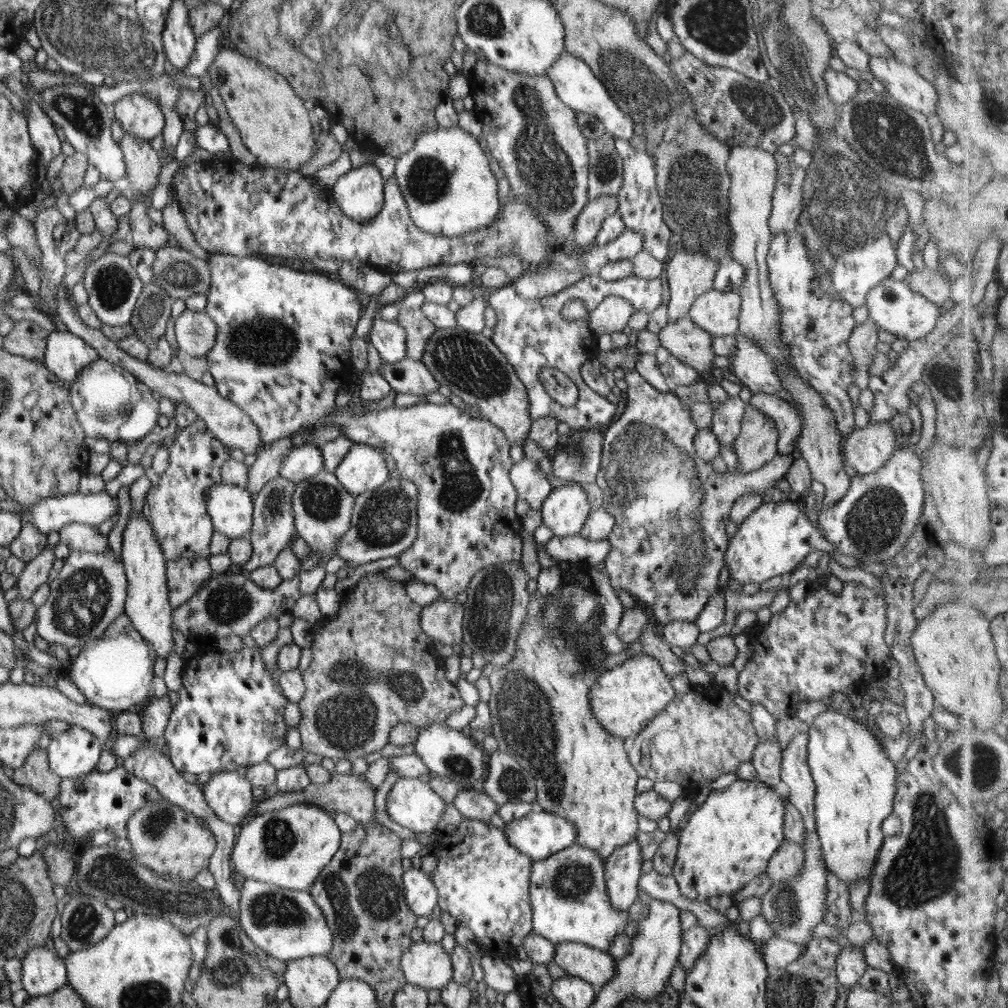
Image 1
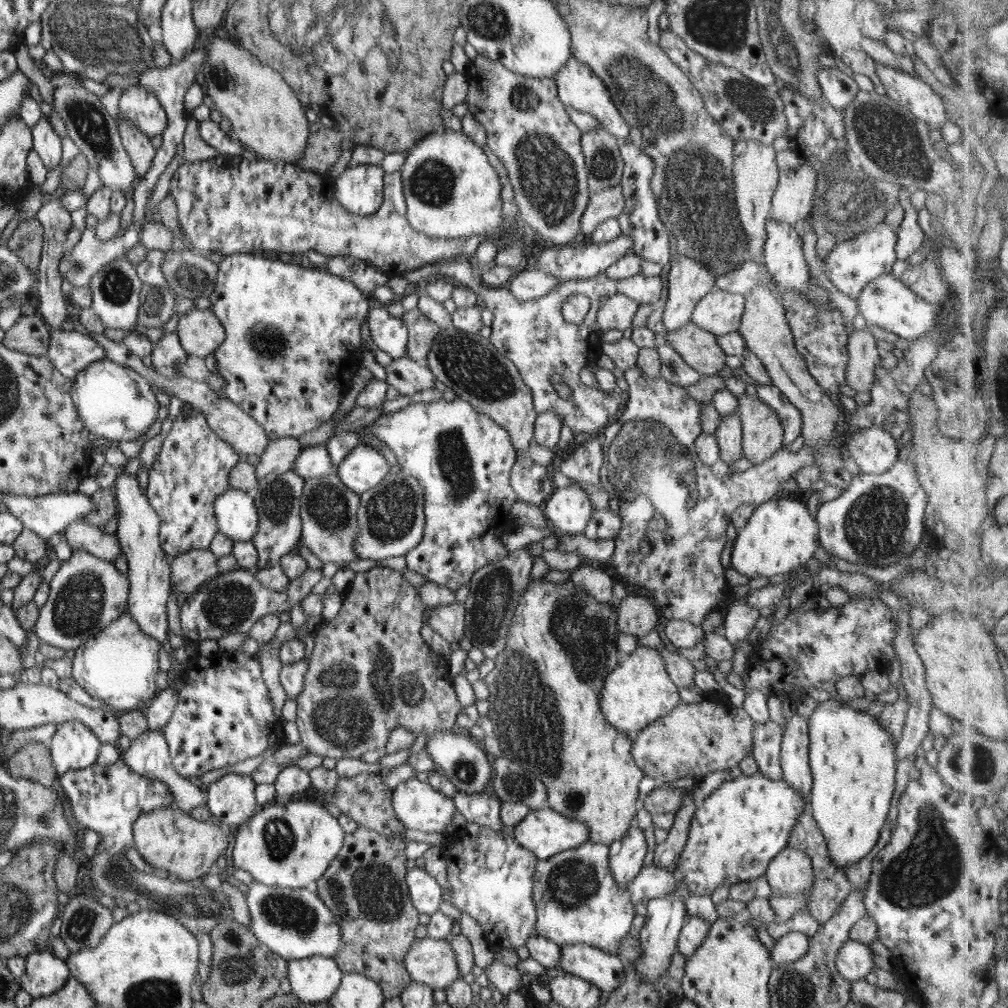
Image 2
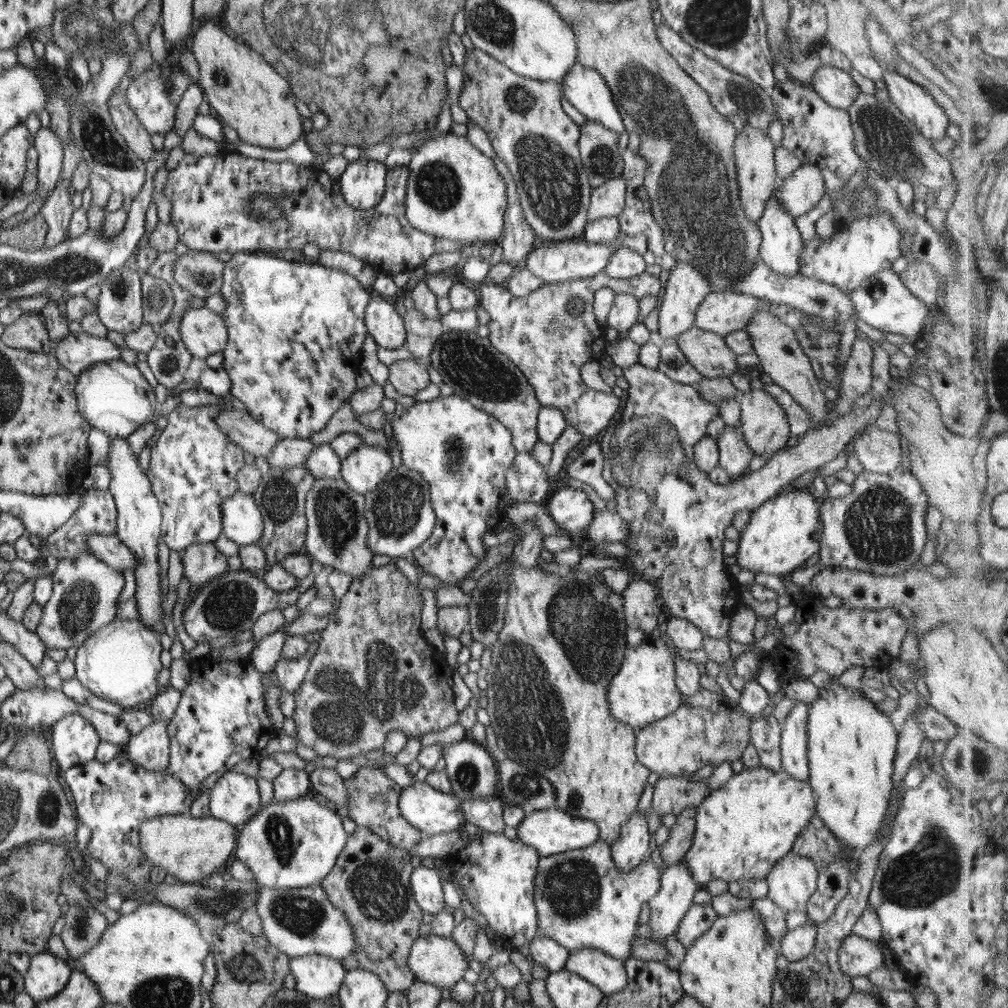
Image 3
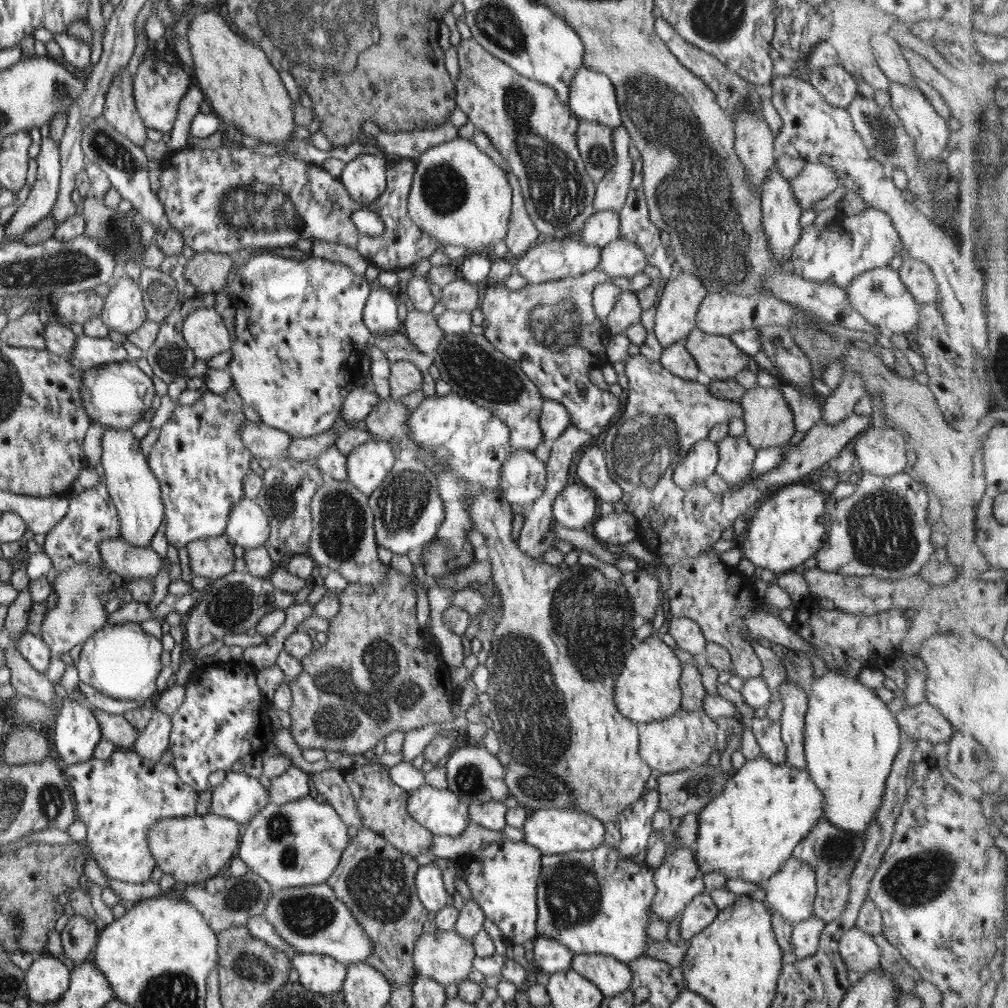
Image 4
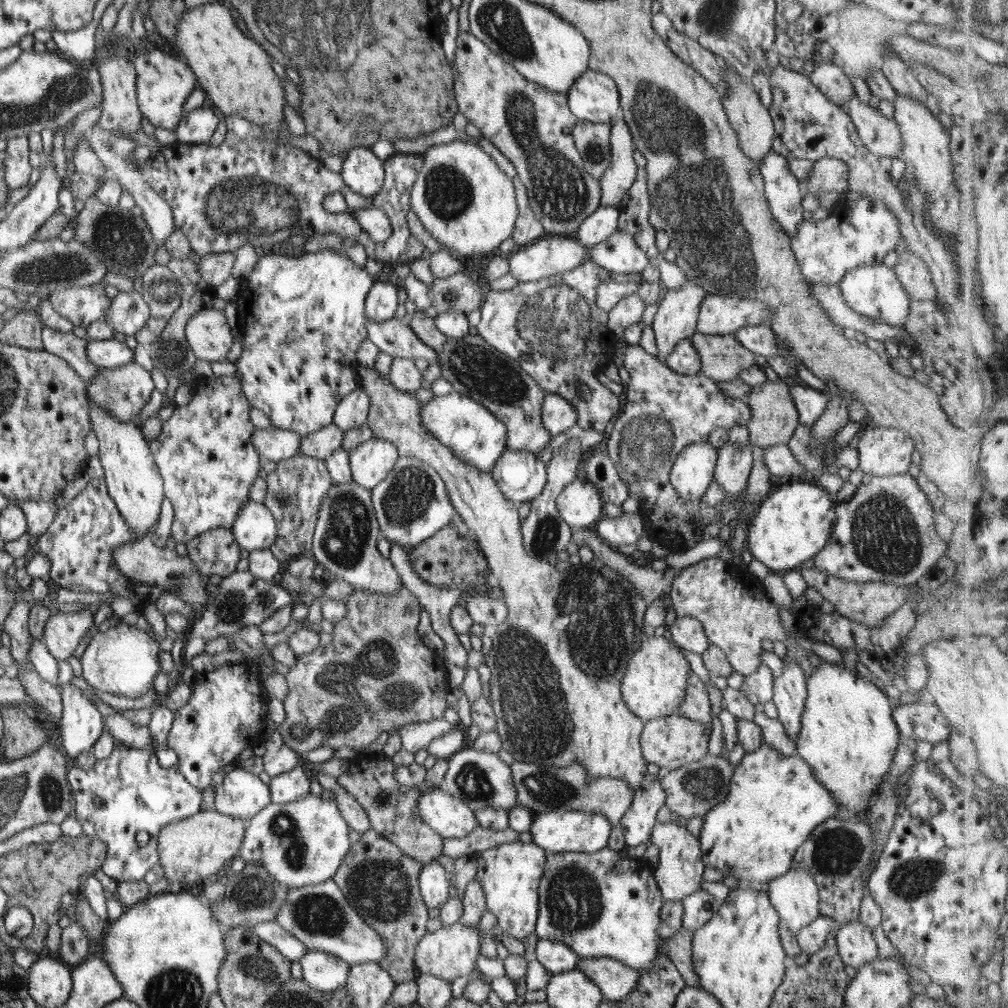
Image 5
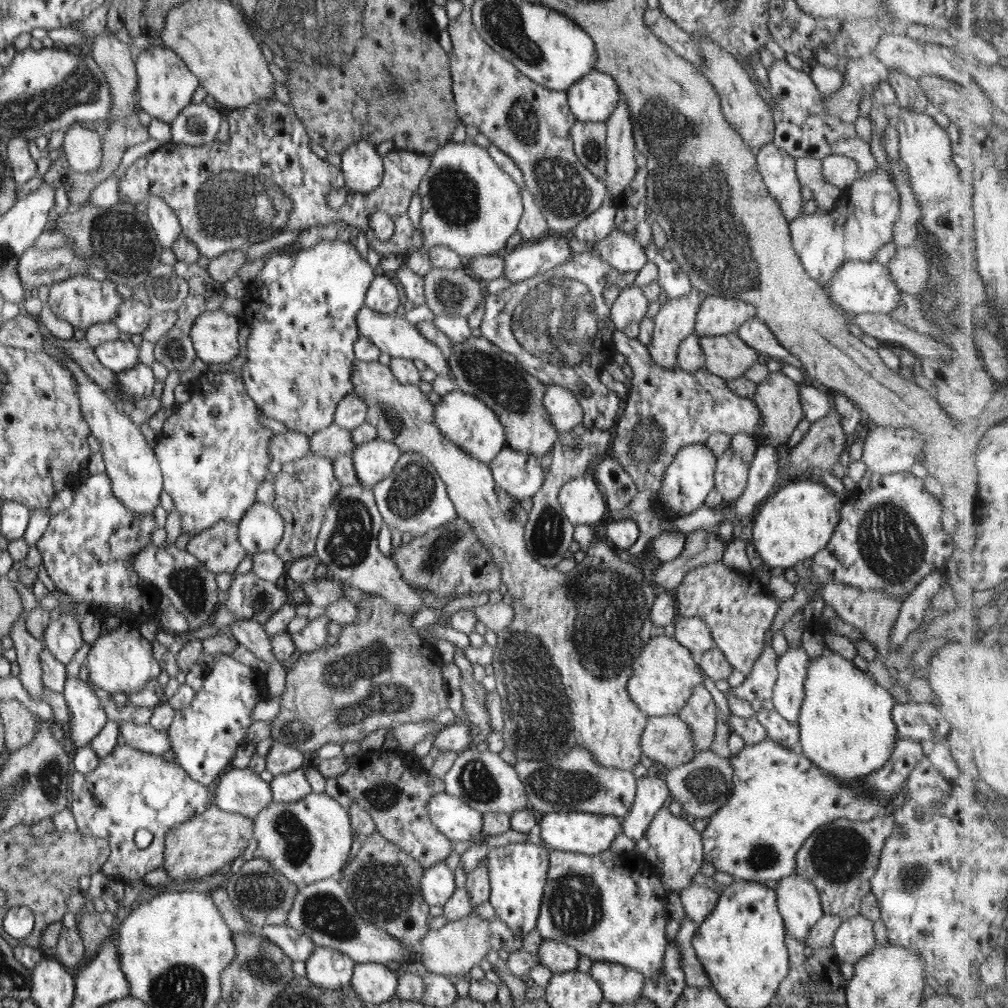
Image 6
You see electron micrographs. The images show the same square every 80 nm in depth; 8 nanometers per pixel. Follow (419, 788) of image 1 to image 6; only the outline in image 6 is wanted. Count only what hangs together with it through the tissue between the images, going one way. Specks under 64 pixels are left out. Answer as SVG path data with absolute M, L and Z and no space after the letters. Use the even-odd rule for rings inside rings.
M439 793L429 802L433 825L453 842L474 840L483 829L483 813L452 794Z

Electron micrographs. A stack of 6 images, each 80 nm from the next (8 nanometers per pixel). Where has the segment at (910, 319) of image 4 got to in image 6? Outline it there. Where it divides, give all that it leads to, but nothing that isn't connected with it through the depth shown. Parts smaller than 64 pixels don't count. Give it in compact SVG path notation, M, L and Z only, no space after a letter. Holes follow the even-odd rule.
M844 262L830 280L826 287L829 291L830 299L834 305L838 305L842 312L853 313L854 315L866 316L884 316L893 317L894 310L900 306L902 296L896 283L890 275L887 266L882 266L876 262Z

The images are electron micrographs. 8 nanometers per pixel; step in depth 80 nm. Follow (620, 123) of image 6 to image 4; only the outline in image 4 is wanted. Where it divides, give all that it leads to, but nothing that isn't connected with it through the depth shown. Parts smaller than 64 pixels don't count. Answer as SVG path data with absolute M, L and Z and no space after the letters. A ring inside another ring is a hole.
M624 125L613 129L613 149L615 162L607 173L597 182L593 205L595 212L619 212L626 205L634 172L632 158L628 151L631 136Z

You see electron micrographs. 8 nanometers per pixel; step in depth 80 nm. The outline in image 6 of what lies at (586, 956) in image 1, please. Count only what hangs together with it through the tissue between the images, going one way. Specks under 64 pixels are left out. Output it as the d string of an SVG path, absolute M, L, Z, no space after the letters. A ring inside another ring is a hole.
M592 961L590 974L600 985L604 1000L614 1006L641 997L645 976L637 970L614 962Z

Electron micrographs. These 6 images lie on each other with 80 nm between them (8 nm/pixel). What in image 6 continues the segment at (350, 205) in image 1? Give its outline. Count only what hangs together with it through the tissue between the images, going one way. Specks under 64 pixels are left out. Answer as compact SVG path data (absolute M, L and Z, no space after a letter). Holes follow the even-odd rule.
M364 139L353 142L341 155L340 169L350 192L373 191L383 177L383 156Z

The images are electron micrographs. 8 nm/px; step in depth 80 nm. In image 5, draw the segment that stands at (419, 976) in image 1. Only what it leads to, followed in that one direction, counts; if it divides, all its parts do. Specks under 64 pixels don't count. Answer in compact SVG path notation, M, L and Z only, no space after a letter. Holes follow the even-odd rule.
M460 921L442 926L434 932L428 932L417 944L415 968L420 974L431 974L451 983L458 976L468 977L477 968L477 960L481 955L481 928L469 927Z

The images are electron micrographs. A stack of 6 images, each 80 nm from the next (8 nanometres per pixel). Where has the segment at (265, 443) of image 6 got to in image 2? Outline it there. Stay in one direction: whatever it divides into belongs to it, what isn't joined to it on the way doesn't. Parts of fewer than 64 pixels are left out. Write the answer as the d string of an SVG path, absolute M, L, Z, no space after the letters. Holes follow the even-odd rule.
M192 408L187 415L180 411L162 442L162 449L155 456L146 489L148 502L160 518L159 541L166 554L176 557L192 549L208 549L218 534L214 501L219 494L231 489L229 472L240 460L240 454L222 440L208 424L200 409Z

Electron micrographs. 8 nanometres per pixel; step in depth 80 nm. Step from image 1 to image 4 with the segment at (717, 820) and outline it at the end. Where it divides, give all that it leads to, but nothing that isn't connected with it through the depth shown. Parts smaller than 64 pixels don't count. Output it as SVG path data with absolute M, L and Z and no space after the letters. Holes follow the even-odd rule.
M766 756L746 760L741 770L732 774L724 791L712 799L699 813L699 831L694 846L694 860L703 874L721 872L727 879L742 879L751 883L765 883L784 863L793 857L796 845L806 837L817 819L824 815L824 796L812 782L808 769L784 764L772 764Z

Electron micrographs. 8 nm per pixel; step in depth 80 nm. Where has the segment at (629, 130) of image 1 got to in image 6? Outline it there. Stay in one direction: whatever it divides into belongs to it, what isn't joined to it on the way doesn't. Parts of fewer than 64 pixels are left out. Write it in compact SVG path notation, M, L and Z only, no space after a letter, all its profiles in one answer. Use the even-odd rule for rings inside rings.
M596 68L567 90L569 109L578 121L605 122L620 97L614 77Z

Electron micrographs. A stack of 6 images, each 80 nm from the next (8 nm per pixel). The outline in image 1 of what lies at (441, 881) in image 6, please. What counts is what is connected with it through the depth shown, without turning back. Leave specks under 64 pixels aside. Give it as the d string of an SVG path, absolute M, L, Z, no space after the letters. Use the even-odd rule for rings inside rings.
M411 868L403 874L405 899L417 917L431 917L438 905L438 889L422 869Z

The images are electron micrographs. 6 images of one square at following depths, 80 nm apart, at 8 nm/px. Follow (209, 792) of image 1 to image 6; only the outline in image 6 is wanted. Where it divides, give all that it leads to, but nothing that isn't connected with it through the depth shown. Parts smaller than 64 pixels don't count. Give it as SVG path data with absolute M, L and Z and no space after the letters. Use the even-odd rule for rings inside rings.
M248 768L227 769L218 780L215 799L220 810L254 819L273 802L270 785Z

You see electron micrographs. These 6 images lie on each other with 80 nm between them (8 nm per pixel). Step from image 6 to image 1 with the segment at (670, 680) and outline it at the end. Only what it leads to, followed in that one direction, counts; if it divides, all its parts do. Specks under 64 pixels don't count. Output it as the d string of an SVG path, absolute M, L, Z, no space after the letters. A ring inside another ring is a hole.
M642 652L613 669L604 671L591 686L589 701L598 724L614 738L629 742L634 740L652 718L660 715L676 693L661 664L652 655Z

